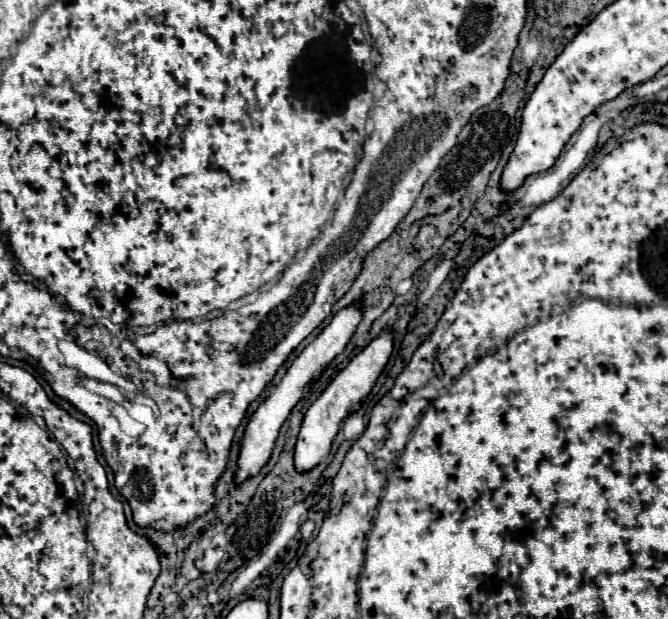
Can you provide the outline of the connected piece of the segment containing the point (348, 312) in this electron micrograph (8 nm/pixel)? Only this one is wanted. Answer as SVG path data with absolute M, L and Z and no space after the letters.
M352 304L352 306L344 308L344 310L340 310L332 318L332 322L314 338L314 342L310 342L300 352L300 356L286 370L284 378L276 384L276 388L272 390L272 394L256 408L256 412L250 416L250 420L246 424L244 436L240 440L240 454L238 454L238 460L236 460L236 474L234 474L234 482L236 484L242 484L244 480L256 476L266 466L266 462L270 460L270 454L274 450L276 438L280 434L280 428L286 422L288 414L298 404L298 400L304 396L304 392L310 386L310 382L316 380L322 374L322 370L334 360L334 356L338 356L346 348L348 340L356 332L356 326L360 324L360 320L362 320L362 312L360 312L360 306L358 304Z

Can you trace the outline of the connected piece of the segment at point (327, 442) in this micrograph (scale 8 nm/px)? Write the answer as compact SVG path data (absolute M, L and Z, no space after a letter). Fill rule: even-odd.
M386 328L380 336L376 336L360 354L356 354L350 364L340 370L336 374L336 378L328 384L328 388L318 396L318 400L308 408L304 420L302 420L302 428L300 428L300 434L298 434L298 442L296 442L296 448L294 448L294 464L296 464L296 470L298 472L308 472L312 470L316 464L320 464L328 454L330 454L330 446L332 446L332 440L334 436L338 434L340 430L340 424L342 420L356 412L362 404L362 400L370 394L372 386L376 384L378 376L382 374L384 366L388 364L390 360L390 354L392 354L392 346L394 346L394 330Z

